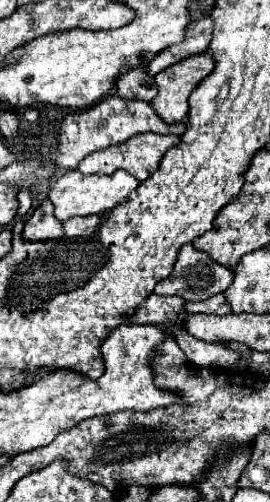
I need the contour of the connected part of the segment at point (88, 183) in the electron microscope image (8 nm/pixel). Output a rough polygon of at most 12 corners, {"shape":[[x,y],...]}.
{"shape":[[67,171],[49,199],[59,221],[127,201],[139,181],[127,171]]}

